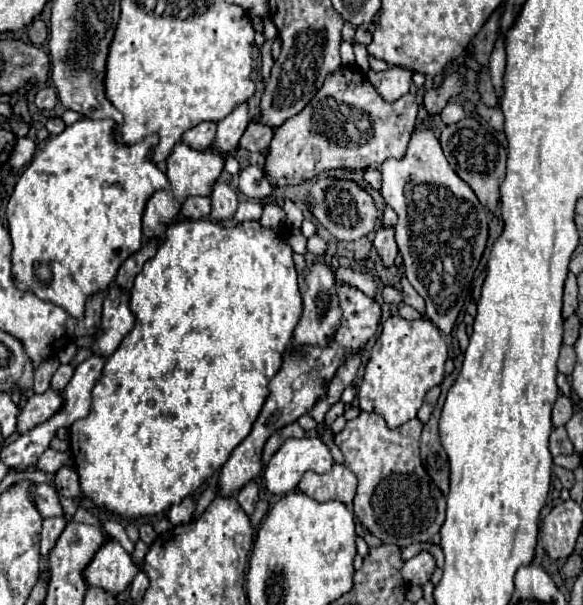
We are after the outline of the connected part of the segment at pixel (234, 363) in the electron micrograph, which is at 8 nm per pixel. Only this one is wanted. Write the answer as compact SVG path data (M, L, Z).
M177 221L171 223L165 231L165 239L157 249L157 255L143 265L143 271L135 277L131 289L131 309L135 313L135 327L123 337L117 351L107 359L103 377L93 387L91 411L85 419L79 419L71 425L69 449L79 473L81 495L93 501L99 509L113 513L121 519L139 519L139 517L157 517L171 509L171 505L181 503L187 495L195 493L215 471L223 467L231 451L251 433L251 427L269 395L269 381L281 367L283 353L291 345L293 329L299 323L303 303L297 287L297 271L293 265L293 251L285 239L283 231L263 229L257 221L245 221L233 229L227 229L215 221Z

